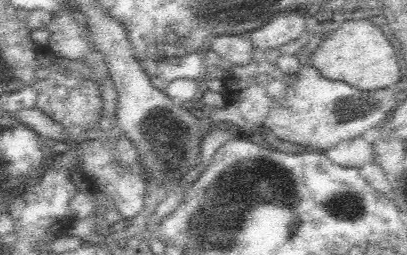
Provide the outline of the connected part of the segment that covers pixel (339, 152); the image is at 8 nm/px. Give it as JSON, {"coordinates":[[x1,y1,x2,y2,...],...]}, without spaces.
{"coordinates":[[359,136,355,140,331,146,327,152,329,160,333,160,335,164,343,166,343,168,359,168,363,164,369,164,375,160,375,144,367,140,369,136]]}

